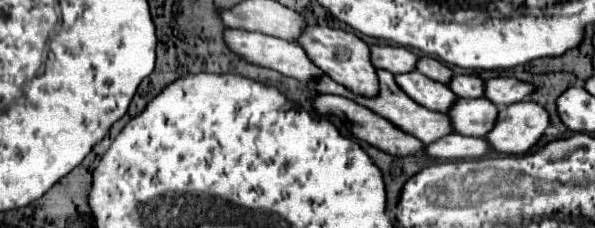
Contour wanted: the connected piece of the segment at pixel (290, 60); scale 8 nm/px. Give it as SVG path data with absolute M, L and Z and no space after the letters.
M225 28L223 30L223 40L229 46L229 50L233 54L237 54L239 58L245 58L247 62L257 64L257 66L277 70L285 76L293 76L301 82L313 80L321 74L321 70L311 64L305 50L297 42L287 42L287 40L281 40L281 38L275 38L275 36L267 36L267 34L261 34L261 32L249 32L249 30L241 30L241 28Z

